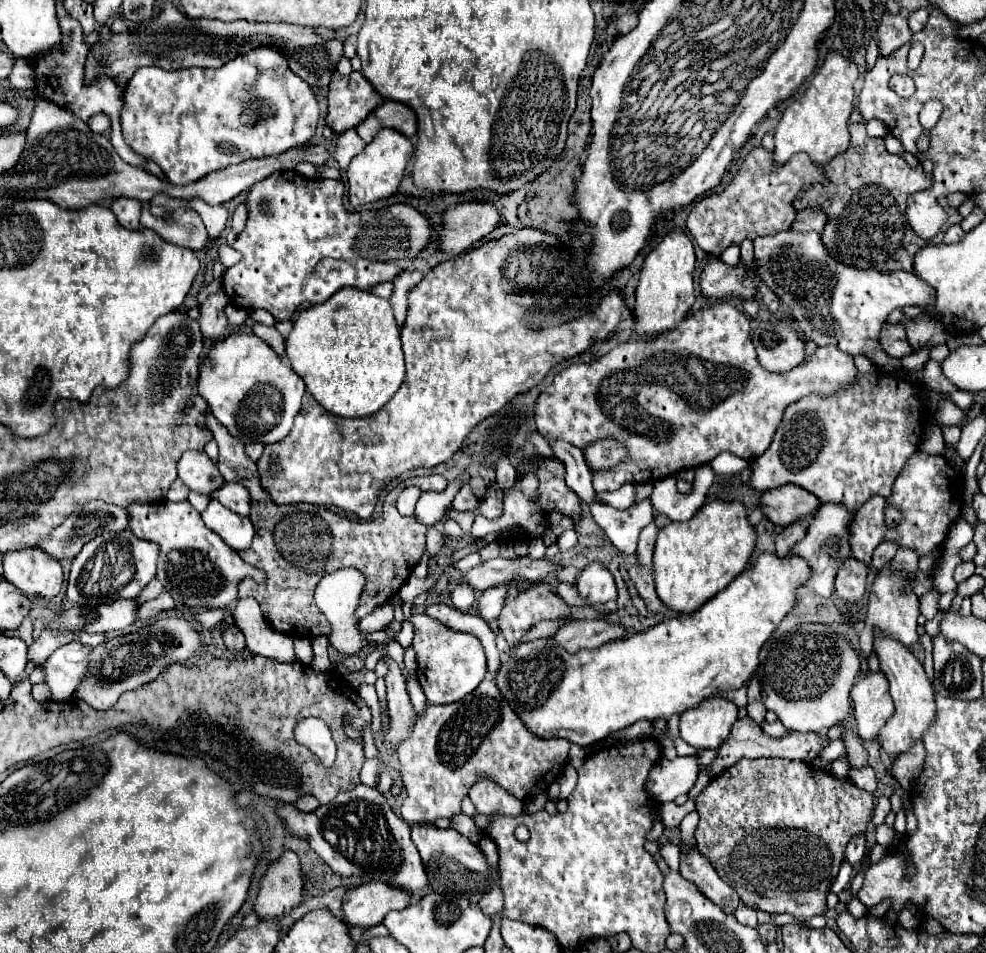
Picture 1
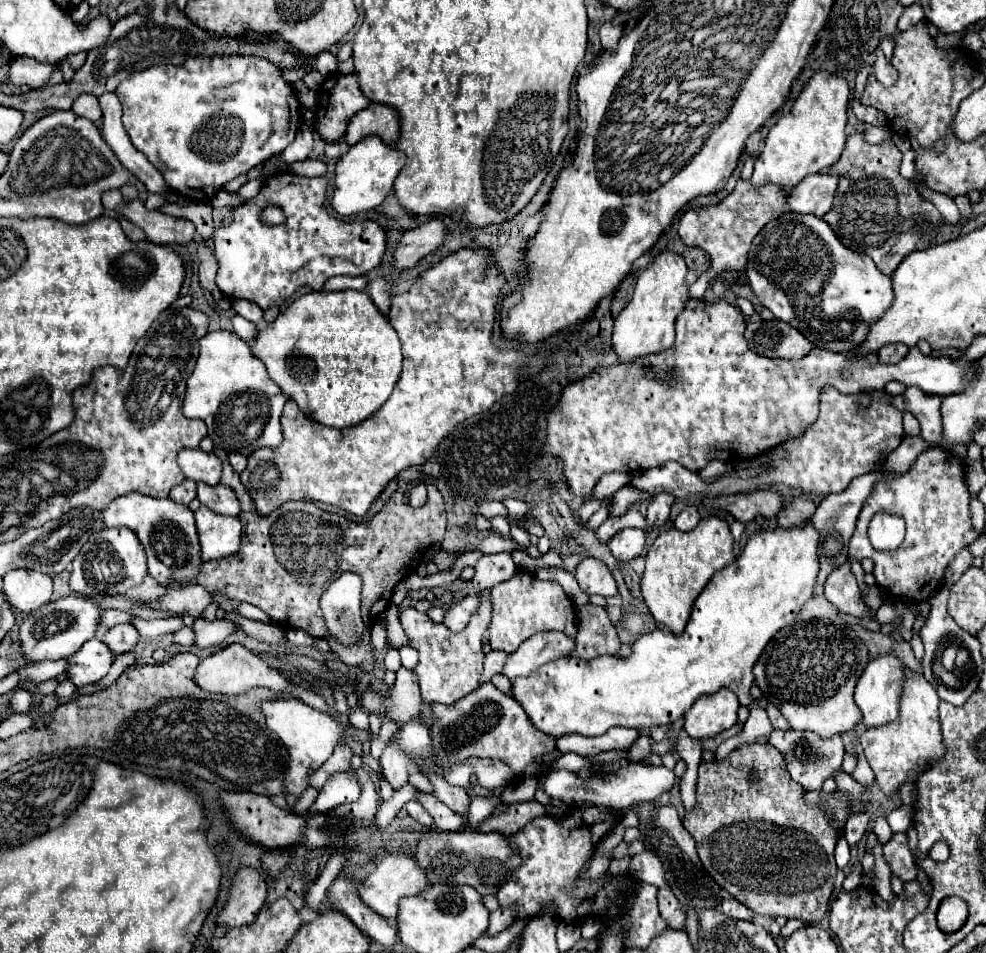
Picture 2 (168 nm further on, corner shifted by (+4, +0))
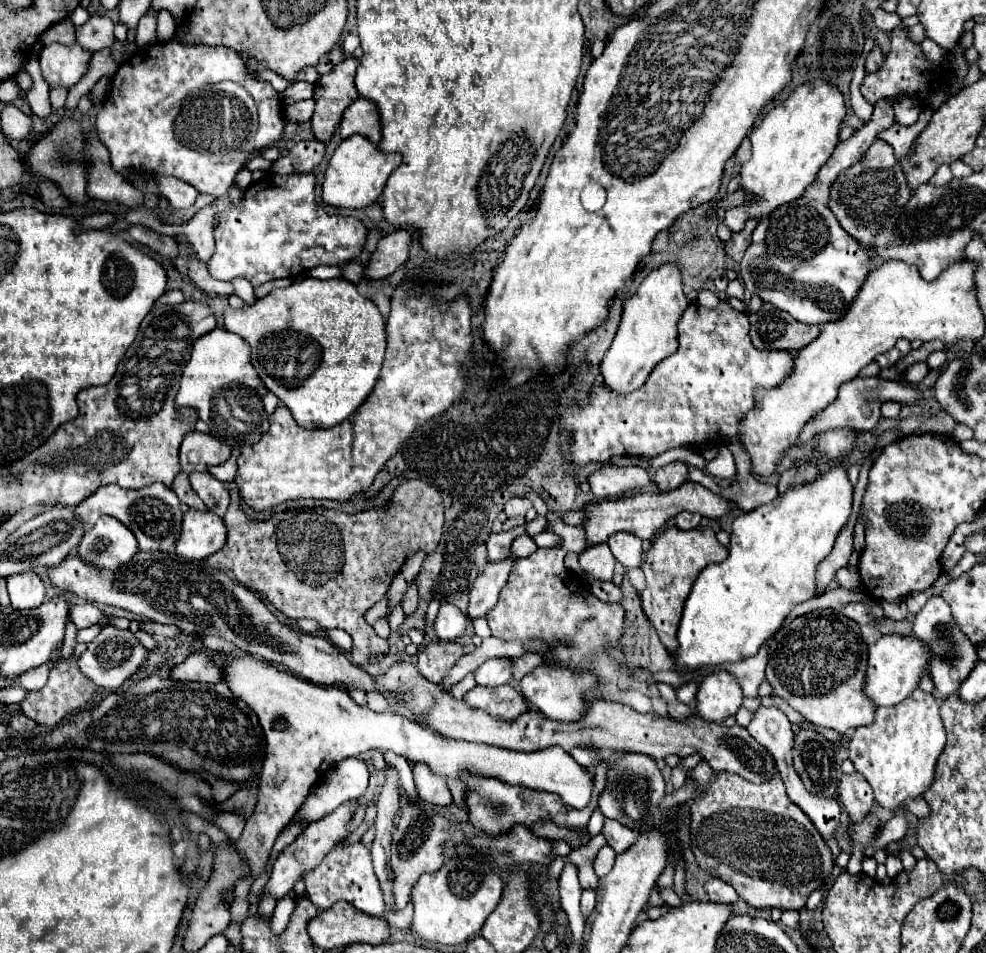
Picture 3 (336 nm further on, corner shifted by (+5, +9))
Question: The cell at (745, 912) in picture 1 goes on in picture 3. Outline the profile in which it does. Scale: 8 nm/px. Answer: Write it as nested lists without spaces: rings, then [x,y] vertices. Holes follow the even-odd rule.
[[[708,879],[704,883],[704,889],[706,889],[708,899],[714,901],[714,903],[736,903],[738,901],[738,895],[736,895],[734,887],[720,881],[720,879]]]

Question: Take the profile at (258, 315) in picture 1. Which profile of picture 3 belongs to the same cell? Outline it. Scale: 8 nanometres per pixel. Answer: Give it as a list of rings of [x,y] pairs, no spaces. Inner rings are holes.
[[[236,277],[236,279],[232,279],[230,281],[232,285],[234,285],[234,289],[236,289],[236,295],[240,295],[242,299],[244,299],[244,303],[246,305],[252,305],[254,303],[254,289],[252,289],[252,283],[248,283],[246,279],[240,279],[240,277]]]

